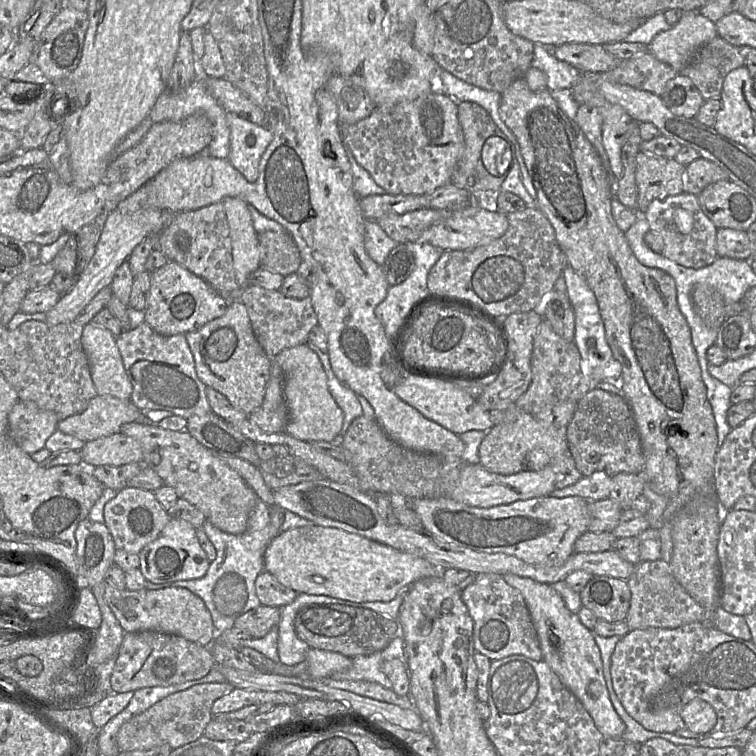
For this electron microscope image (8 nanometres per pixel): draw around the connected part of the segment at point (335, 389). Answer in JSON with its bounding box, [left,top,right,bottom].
[306,340,363,437]

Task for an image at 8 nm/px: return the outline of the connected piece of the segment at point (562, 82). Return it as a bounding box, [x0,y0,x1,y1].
[531,44,583,90]

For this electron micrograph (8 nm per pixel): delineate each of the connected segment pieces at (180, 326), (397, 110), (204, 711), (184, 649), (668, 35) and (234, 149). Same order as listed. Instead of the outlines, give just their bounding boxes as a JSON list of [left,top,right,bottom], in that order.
[[145,261,229,336],[339,93,464,195],[116,682,233,752],[110,631,214,692],[648,11,718,73],[226,113,273,182]]

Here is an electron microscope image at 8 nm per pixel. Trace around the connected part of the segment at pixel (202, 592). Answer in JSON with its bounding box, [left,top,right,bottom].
[146,498,311,634]

